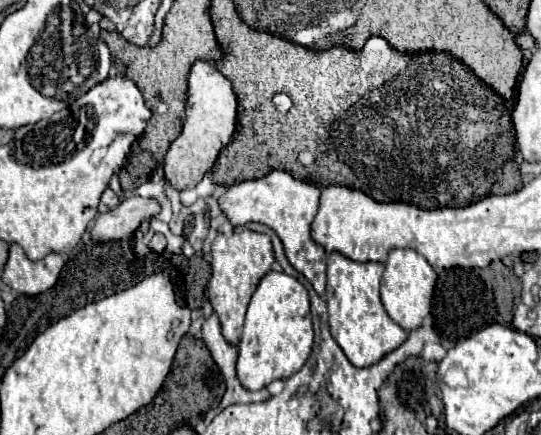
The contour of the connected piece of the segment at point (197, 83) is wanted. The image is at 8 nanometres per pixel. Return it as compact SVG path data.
M198 60L194 62L188 76L188 102L186 102L186 120L182 134L170 144L170 150L164 156L164 174L166 180L178 188L196 186L202 176L214 166L218 154L232 142L238 122L238 98L234 94L232 82L216 70L214 64Z

